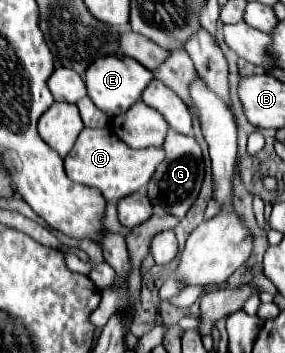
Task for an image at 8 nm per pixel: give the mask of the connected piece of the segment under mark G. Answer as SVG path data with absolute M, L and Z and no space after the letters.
M168 129L166 141L164 141L164 151L166 151L166 157L158 165L156 173L152 175L152 181L148 183L148 197L154 205L154 211L164 211L164 213L170 213L170 215L176 215L182 219L200 193L200 185L204 179L202 151L194 137L180 135L174 129Z

